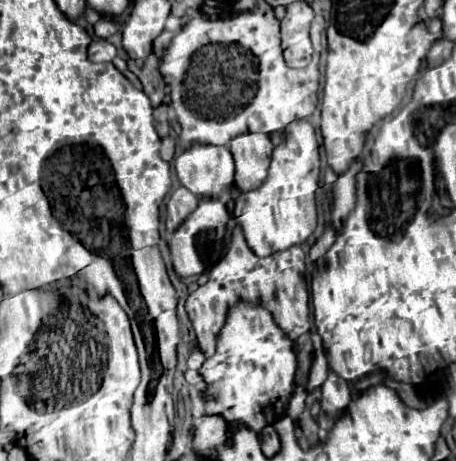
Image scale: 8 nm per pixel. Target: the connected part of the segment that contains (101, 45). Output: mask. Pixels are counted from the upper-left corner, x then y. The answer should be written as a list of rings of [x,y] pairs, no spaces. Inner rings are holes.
[[[94,40],[88,48],[88,58],[92,62],[112,62],[116,58],[116,48],[108,40]]]

